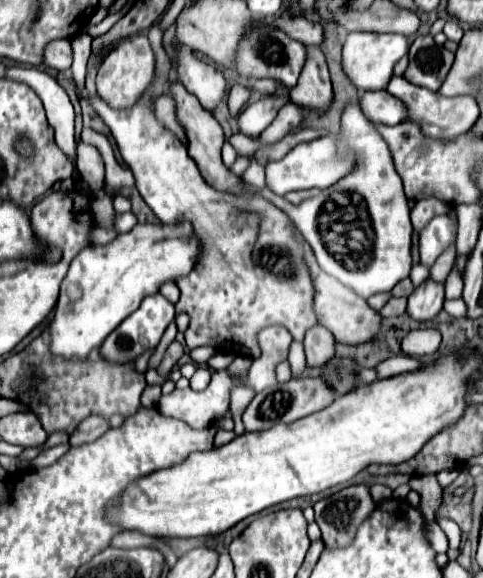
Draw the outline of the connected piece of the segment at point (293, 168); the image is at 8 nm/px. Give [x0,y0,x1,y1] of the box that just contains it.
[265,135,349,195]

